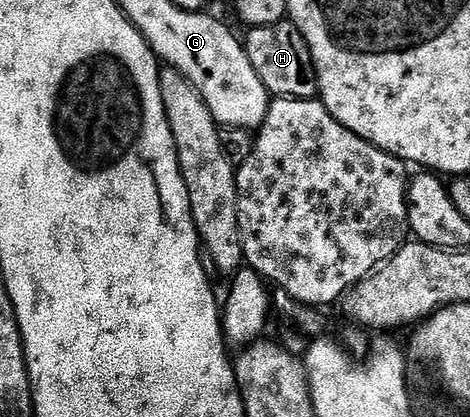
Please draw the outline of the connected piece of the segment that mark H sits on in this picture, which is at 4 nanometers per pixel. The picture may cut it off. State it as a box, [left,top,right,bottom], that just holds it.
[243,20,317,99]

